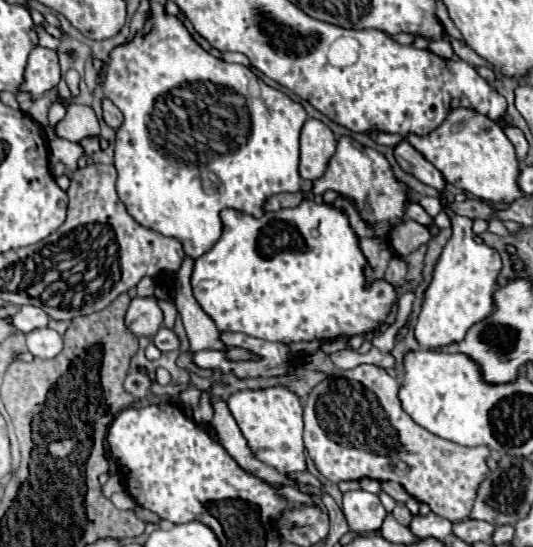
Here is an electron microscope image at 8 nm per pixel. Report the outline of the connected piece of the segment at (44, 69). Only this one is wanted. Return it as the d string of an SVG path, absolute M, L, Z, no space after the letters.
M37 45L29 53L27 69L23 75L23 85L19 87L19 91L29 93L31 99L35 101L43 97L47 91L55 89L59 81L61 81L61 69L59 69L57 51Z

